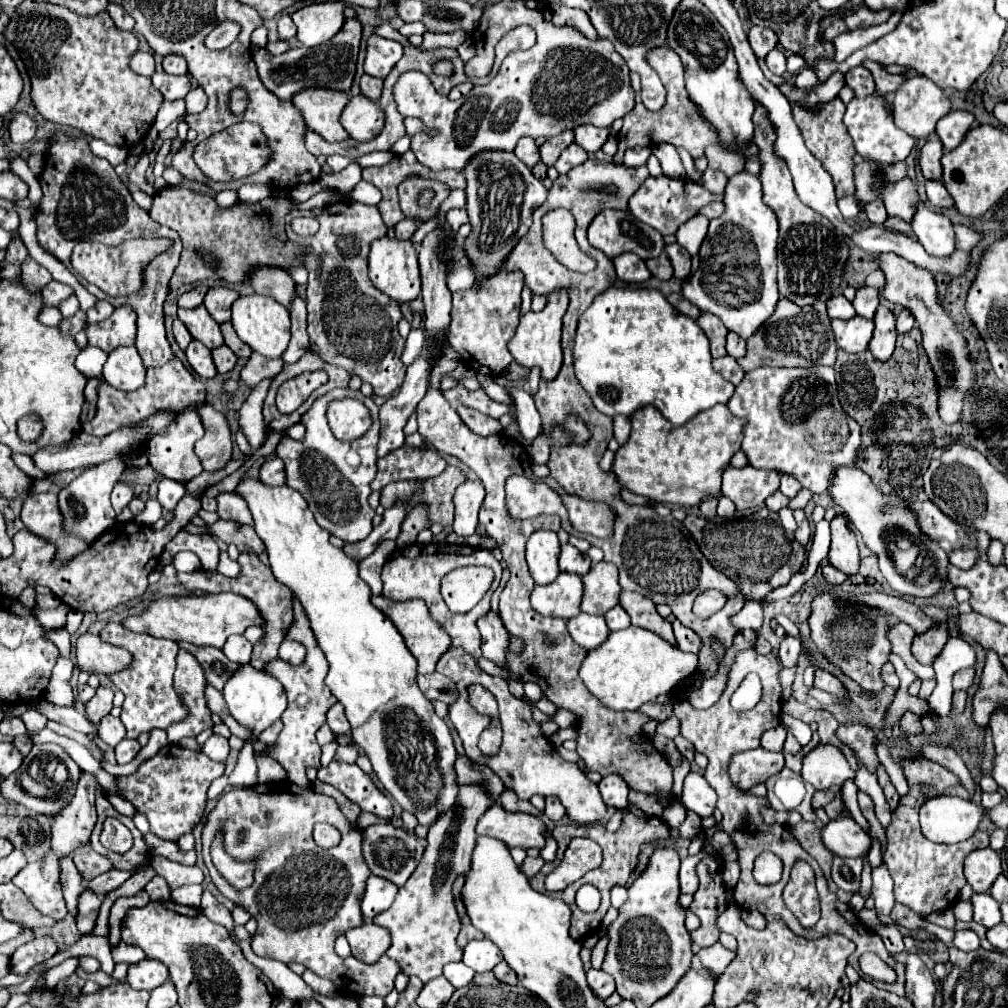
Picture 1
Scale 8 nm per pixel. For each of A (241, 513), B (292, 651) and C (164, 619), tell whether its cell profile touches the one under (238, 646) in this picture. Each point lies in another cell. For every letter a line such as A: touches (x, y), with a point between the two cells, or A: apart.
A: apart
B: apart
C: touches (229, 637)

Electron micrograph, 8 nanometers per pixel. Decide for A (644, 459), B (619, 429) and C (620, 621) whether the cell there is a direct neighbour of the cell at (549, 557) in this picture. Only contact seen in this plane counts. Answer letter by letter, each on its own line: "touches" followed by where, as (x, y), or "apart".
A: apart
B: apart
C: apart

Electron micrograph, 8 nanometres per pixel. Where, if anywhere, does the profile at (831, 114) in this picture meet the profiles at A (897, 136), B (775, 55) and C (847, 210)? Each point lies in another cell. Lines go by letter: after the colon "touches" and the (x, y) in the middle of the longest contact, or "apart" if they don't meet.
A: touches (847, 129)
B: apart
C: touches (846, 195)

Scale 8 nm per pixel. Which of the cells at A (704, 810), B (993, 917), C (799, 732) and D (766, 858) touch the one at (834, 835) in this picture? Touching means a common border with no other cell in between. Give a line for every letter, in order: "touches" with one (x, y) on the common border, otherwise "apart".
A: apart
B: apart
C: apart
D: apart

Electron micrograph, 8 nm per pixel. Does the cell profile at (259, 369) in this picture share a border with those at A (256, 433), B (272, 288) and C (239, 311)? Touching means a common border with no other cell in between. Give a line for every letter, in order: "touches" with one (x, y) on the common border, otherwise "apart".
A: touches (262, 381)
B: apart
C: touches (264, 356)

